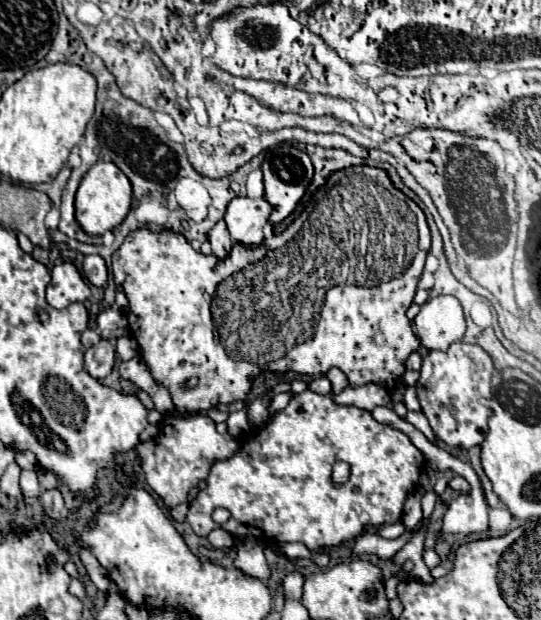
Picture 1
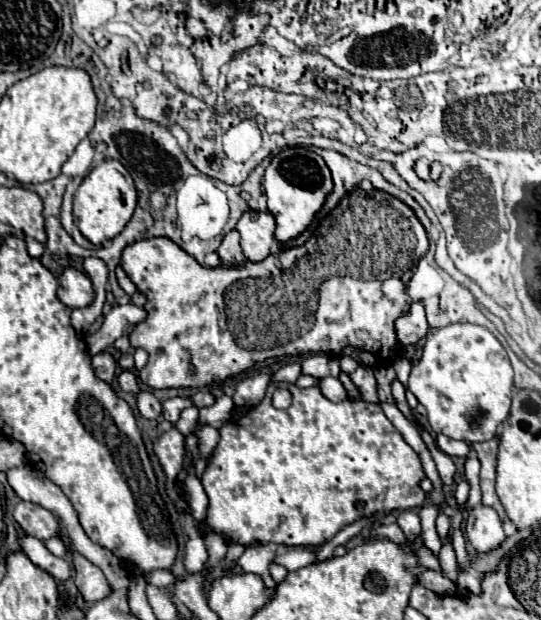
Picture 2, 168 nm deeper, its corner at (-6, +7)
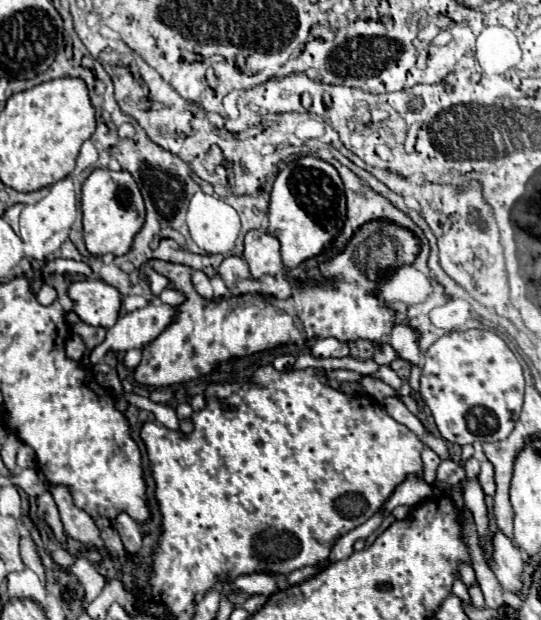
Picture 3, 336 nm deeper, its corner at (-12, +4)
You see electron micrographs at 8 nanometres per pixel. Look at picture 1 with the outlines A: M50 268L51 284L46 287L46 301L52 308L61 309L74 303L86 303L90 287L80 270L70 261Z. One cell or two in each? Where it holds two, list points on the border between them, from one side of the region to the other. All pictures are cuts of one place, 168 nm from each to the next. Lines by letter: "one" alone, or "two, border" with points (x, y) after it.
A: one

